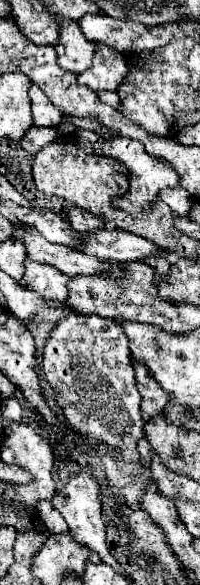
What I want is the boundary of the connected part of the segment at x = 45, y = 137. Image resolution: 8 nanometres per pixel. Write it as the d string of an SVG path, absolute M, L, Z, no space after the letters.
M31 126L29 132L21 138L19 146L29 154L29 156L35 156L45 144L53 142L57 138L57 128L37 128L37 126Z

